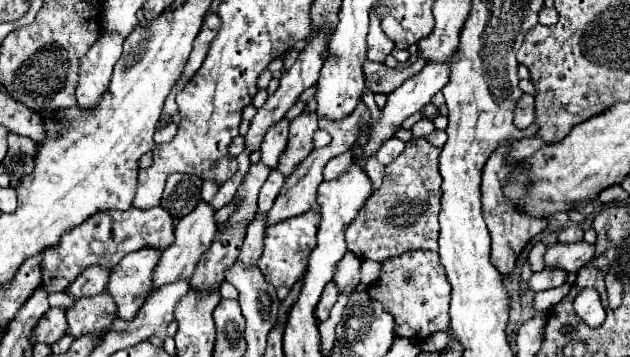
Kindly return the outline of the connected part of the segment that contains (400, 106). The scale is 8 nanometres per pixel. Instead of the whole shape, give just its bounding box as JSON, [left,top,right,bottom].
[366,61,450,155]

